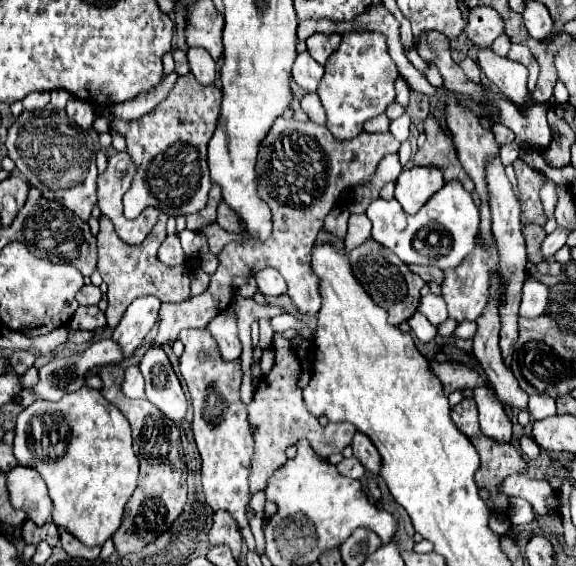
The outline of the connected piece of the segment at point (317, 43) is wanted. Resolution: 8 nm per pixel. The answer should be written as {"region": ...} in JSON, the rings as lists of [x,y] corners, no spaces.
{"region":[[[315,33],[307,39],[307,51],[311,53],[313,59],[317,59],[321,65],[325,65],[327,57],[333,53],[333,49],[337,49],[339,41],[341,41],[341,35],[337,35],[337,33],[331,33],[331,35]]]}

